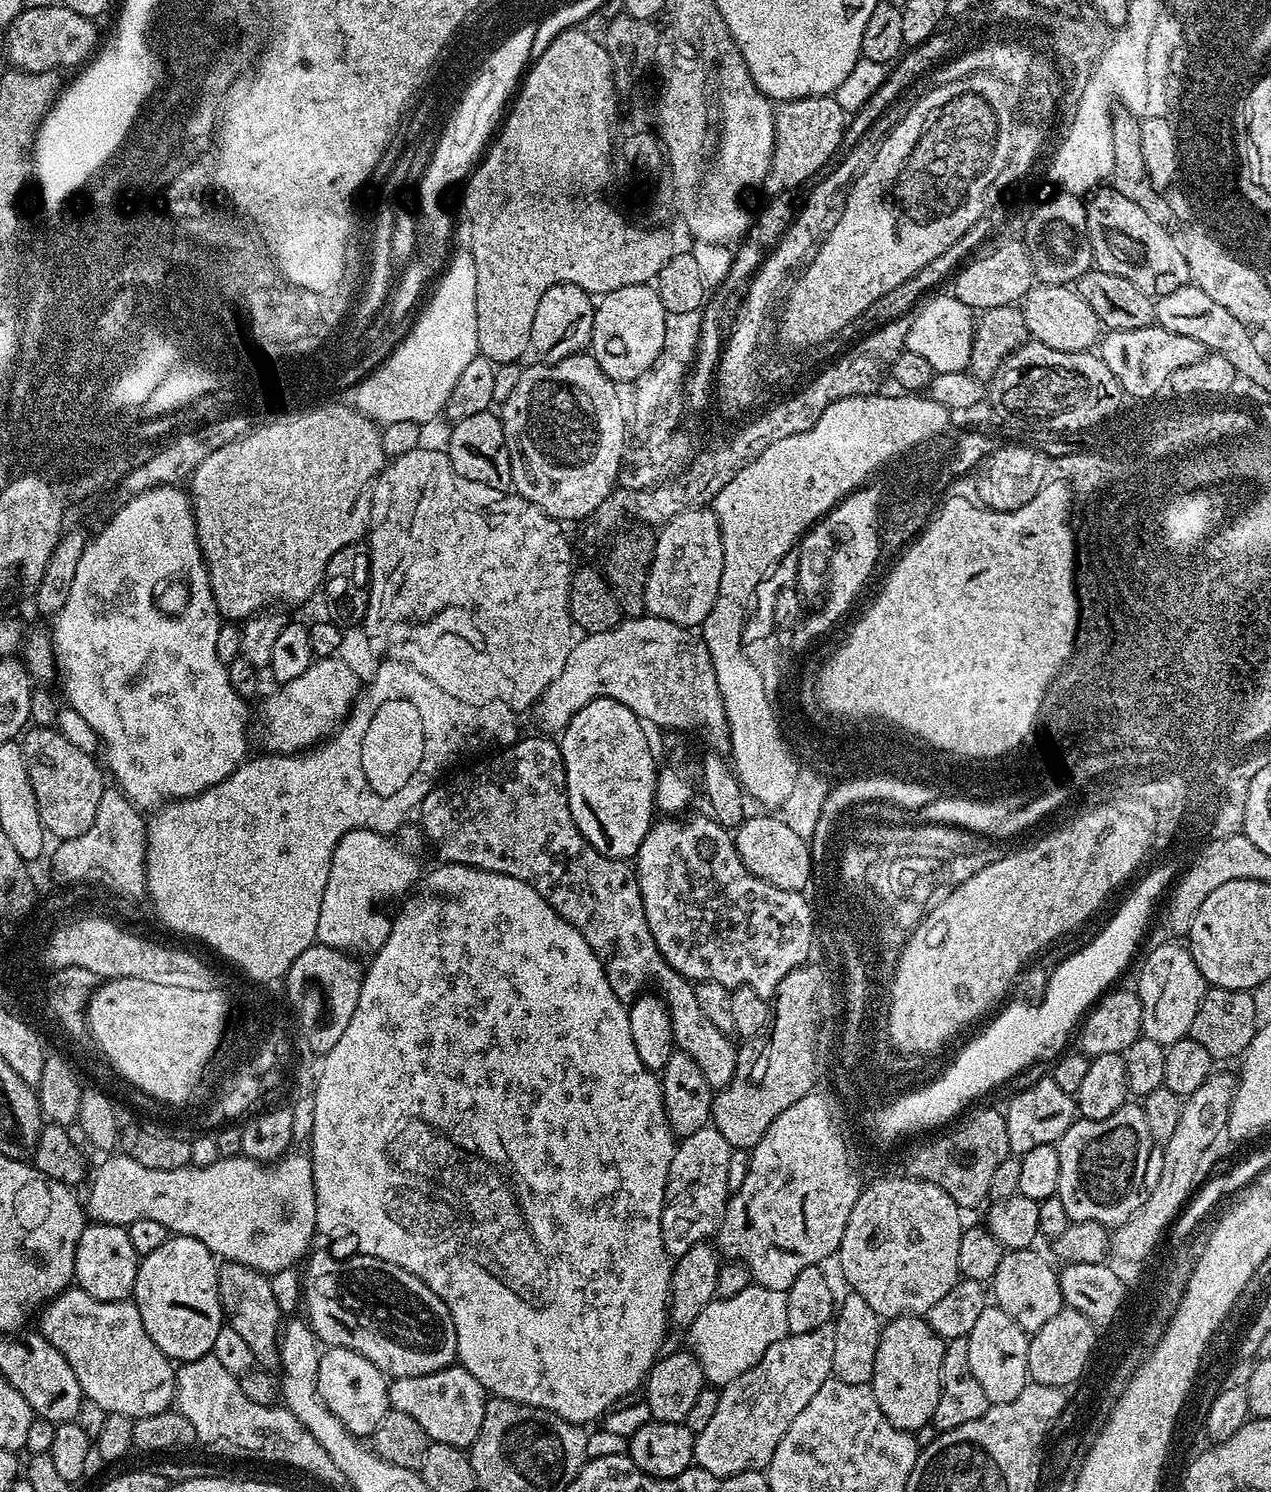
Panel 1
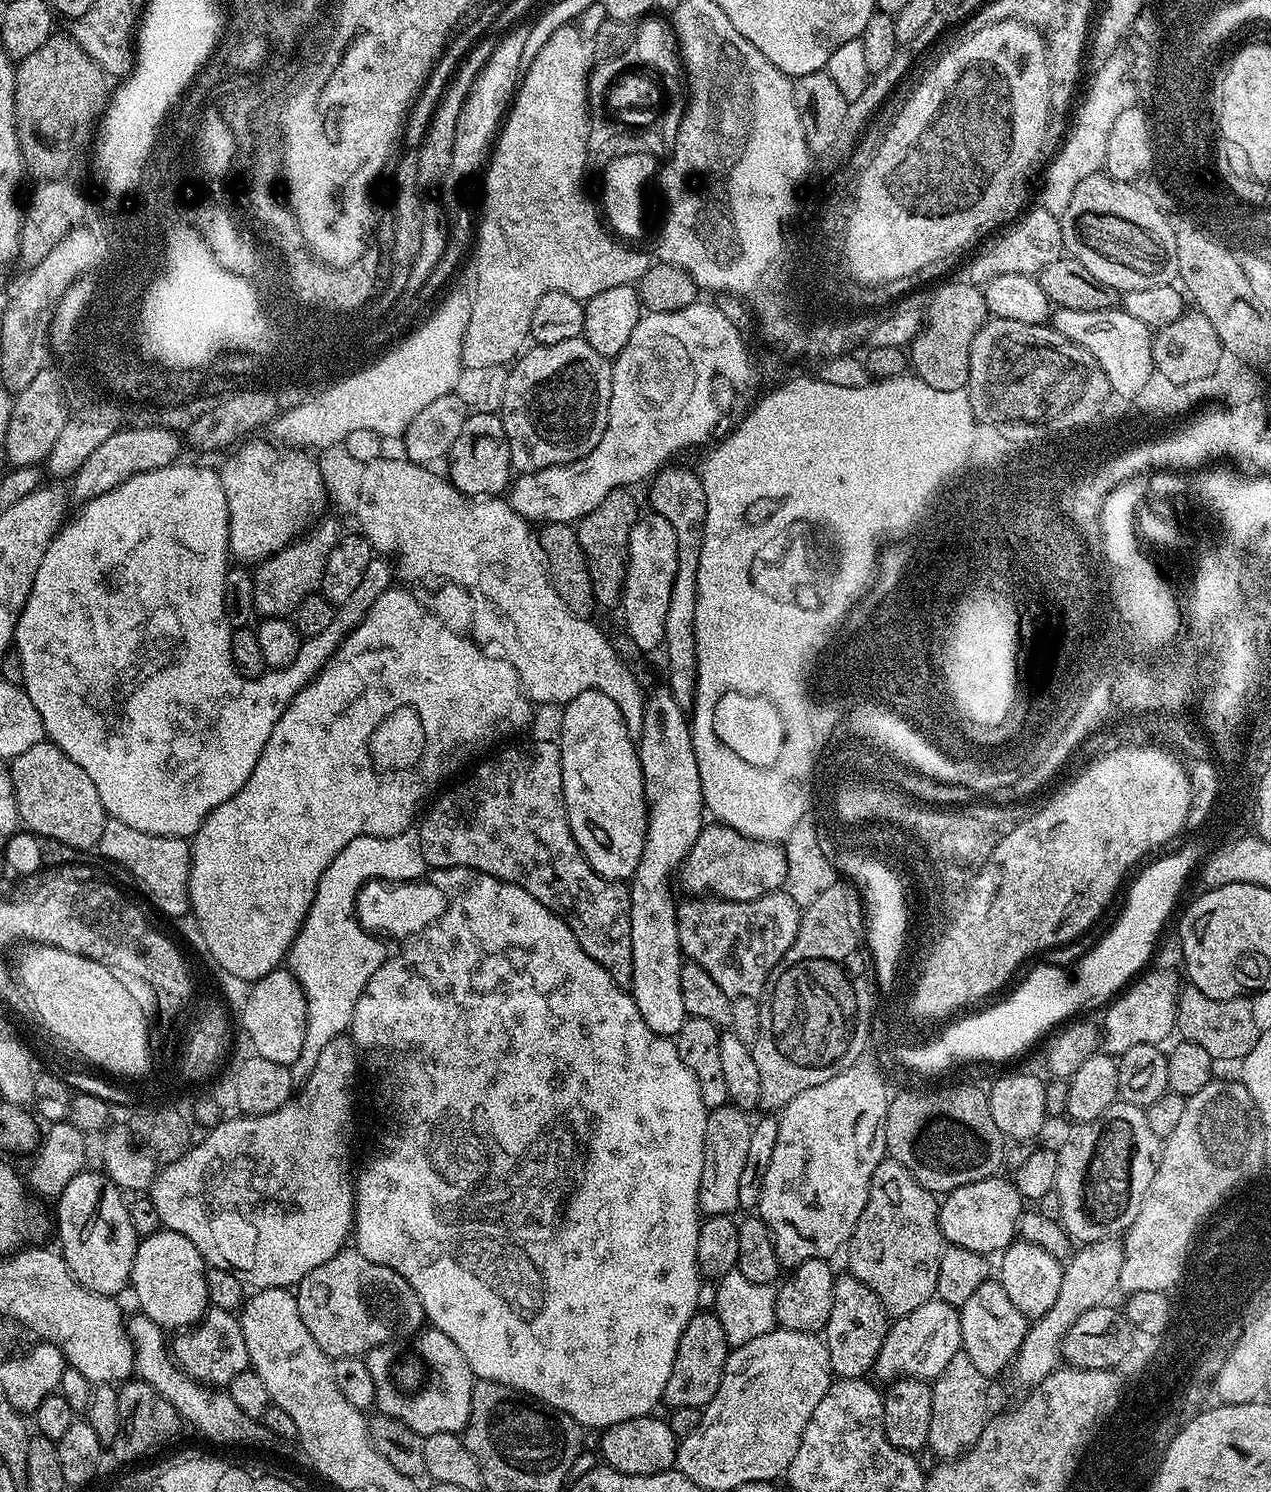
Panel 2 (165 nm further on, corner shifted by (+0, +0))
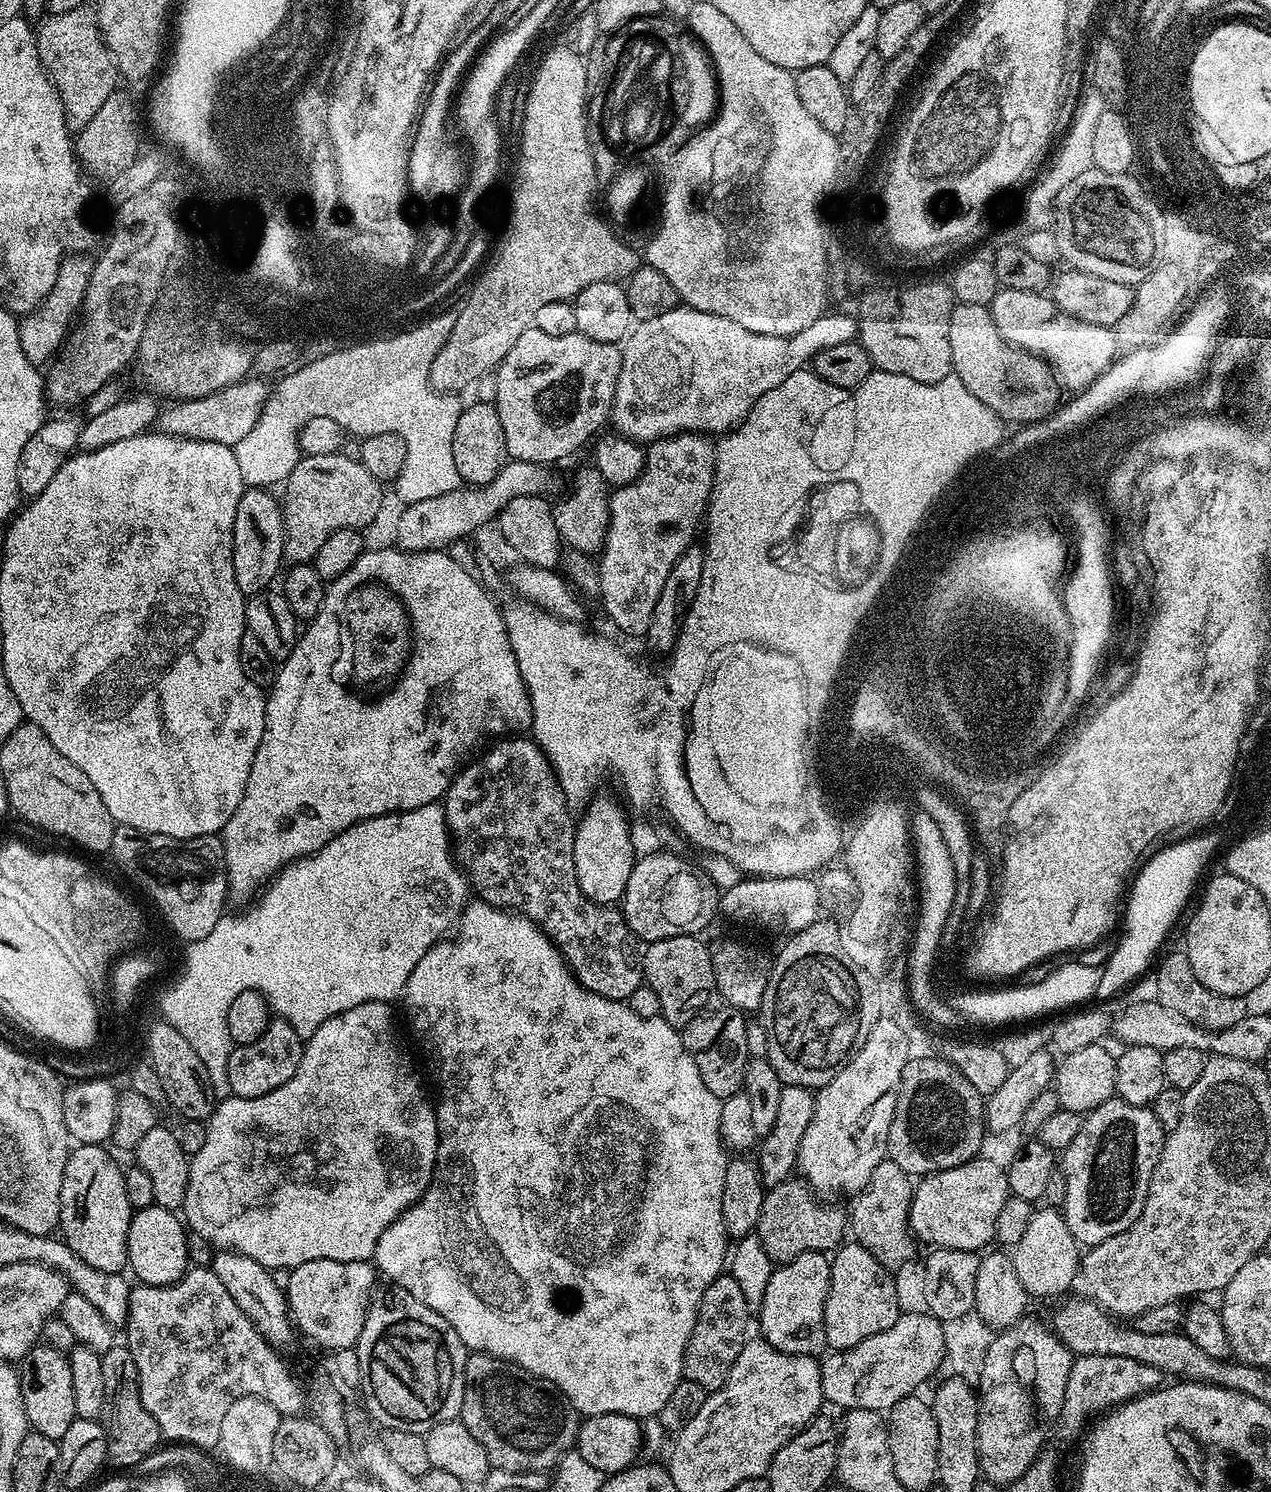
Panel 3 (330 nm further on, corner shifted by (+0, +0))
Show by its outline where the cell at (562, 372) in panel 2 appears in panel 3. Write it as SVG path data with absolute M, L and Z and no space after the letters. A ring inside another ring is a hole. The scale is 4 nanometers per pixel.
M536 327L527 328L522 338L514 342L510 354L502 358L494 373L497 380L494 403L502 422L502 434L509 457L549 466L555 460L564 460L567 456L574 455L588 439L591 441L601 431L599 428L603 424L609 423L621 370L622 351L615 344L594 342L594 338L586 338L578 331L555 337L544 334Z

